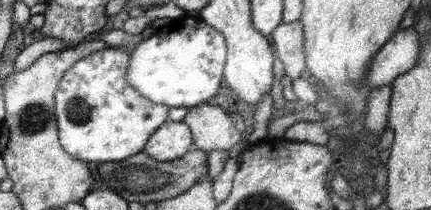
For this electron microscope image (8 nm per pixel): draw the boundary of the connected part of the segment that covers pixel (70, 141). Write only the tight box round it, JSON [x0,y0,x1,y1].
[55,48,169,162]

